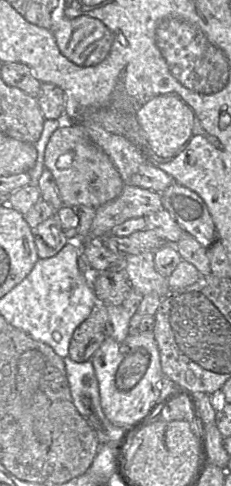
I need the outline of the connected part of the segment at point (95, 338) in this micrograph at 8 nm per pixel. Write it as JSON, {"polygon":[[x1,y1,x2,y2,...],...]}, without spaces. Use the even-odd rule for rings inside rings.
{"polygon":[[98,302,92,312,73,332,69,344,69,358,76,362,90,360,107,337,106,304]]}

